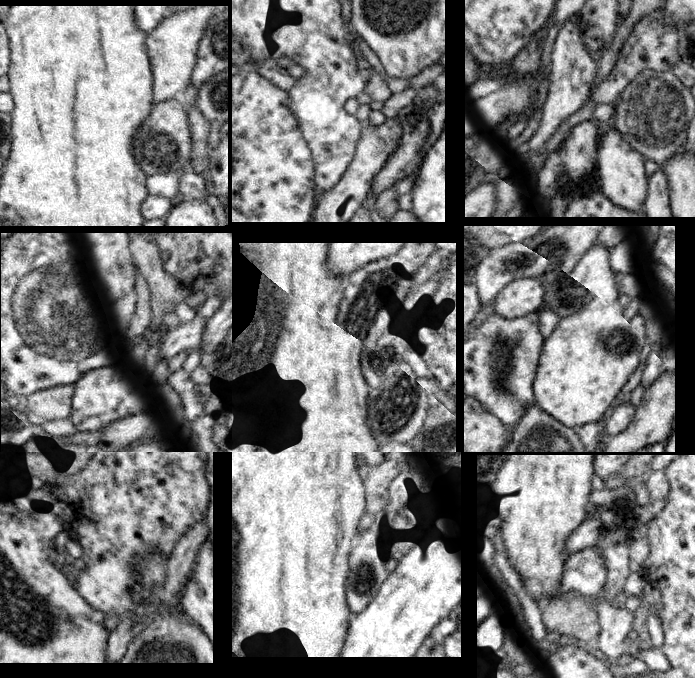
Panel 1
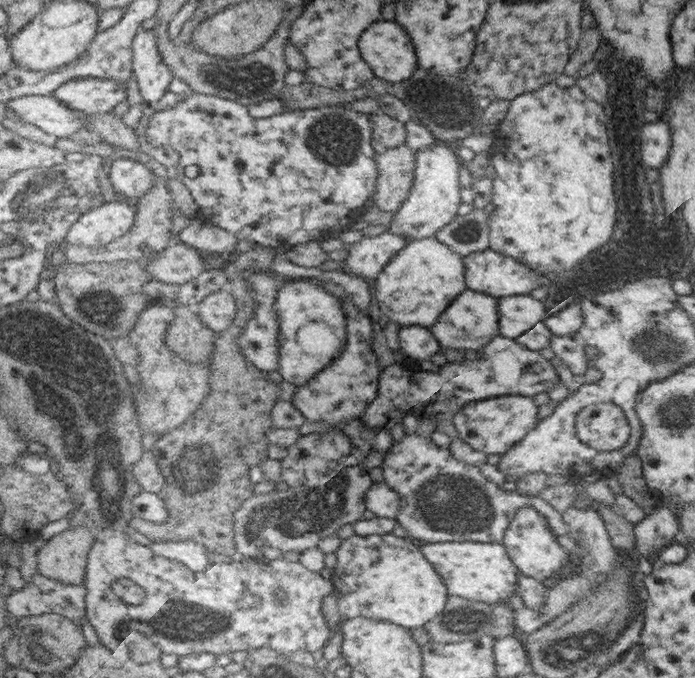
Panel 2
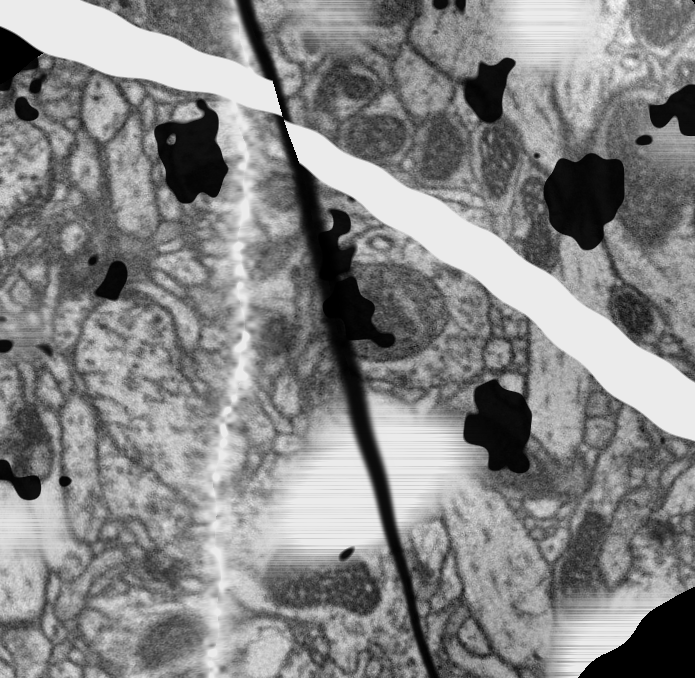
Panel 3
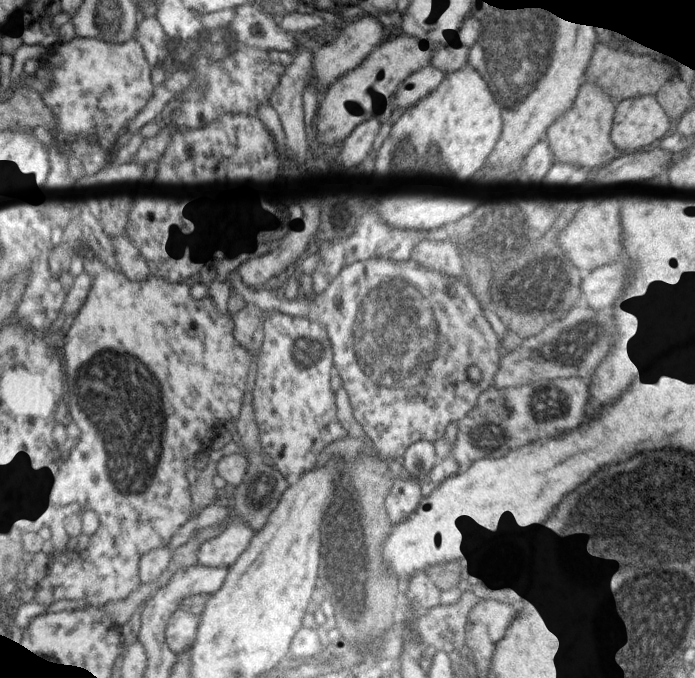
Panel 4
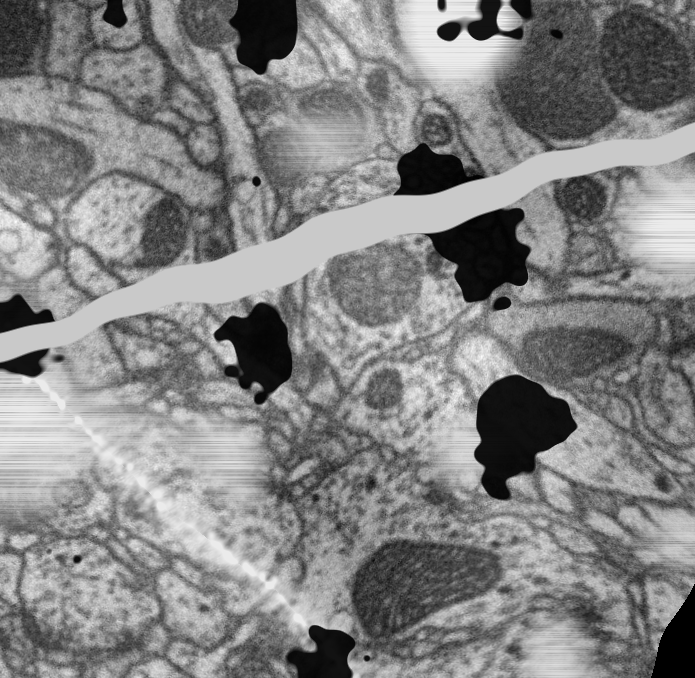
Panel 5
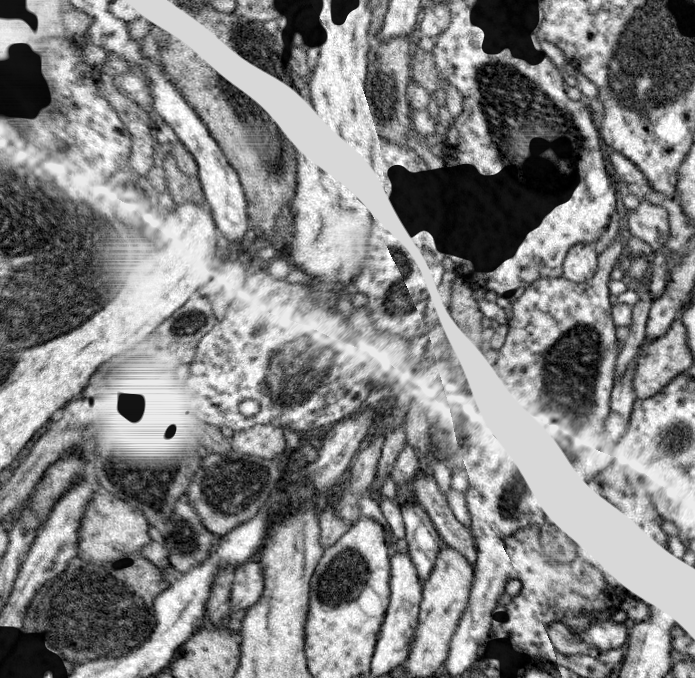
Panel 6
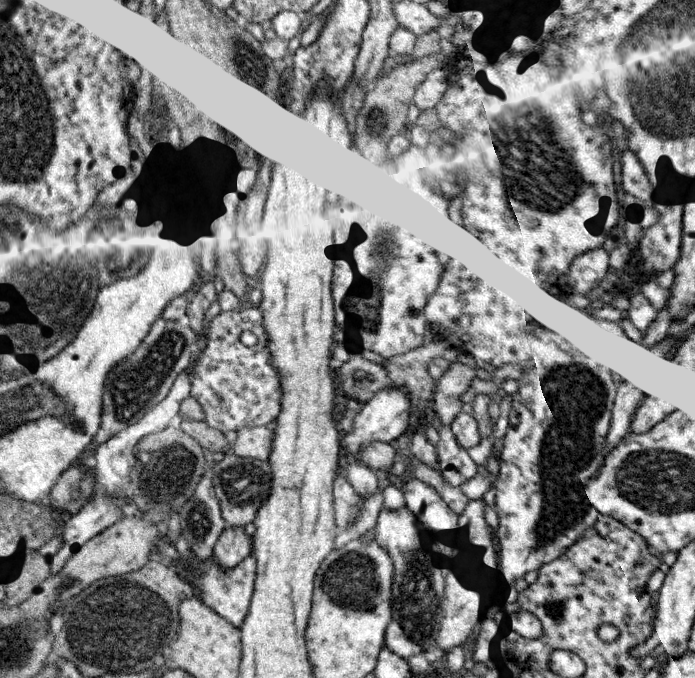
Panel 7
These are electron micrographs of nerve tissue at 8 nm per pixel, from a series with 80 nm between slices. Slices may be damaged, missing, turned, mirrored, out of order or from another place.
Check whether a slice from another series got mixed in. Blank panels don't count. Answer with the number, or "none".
2

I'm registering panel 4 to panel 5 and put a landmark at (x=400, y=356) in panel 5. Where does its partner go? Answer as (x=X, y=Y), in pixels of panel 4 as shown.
(x=331, y=371)

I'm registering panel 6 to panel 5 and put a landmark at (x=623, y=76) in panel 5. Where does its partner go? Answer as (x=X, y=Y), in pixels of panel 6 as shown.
(x=43, y=220)

